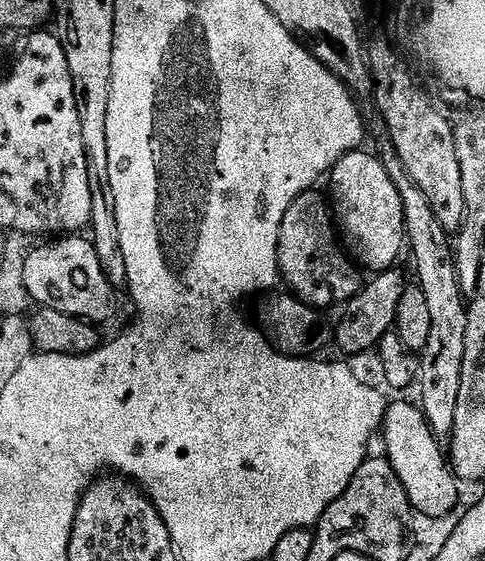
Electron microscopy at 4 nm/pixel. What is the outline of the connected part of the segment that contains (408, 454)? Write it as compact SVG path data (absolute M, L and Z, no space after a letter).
M392 401L384 413L384 422L381 425L382 437L387 457L395 474L407 495L408 502L412 505L415 514L432 518L444 517L457 510L460 487L455 474L448 464L447 456L442 453L441 442L436 438L425 419L423 410L417 404L406 401Z

